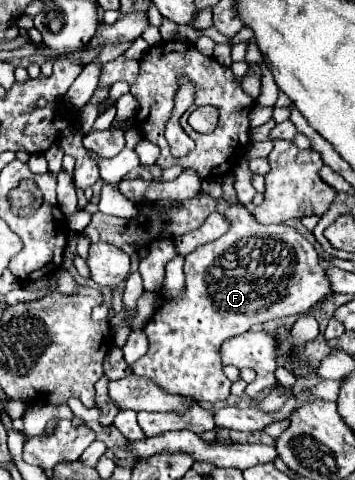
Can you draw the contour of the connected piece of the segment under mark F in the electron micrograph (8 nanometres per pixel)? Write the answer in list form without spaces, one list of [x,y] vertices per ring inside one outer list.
[[[224,180],[222,182],[222,188],[224,188],[224,200],[230,204],[230,210],[226,210],[224,214],[228,216],[230,220],[230,230],[220,236],[218,240],[214,242],[208,242],[204,246],[198,246],[194,252],[190,252],[186,256],[186,262],[184,262],[184,274],[186,274],[186,292],[182,298],[178,300],[162,300],[160,308],[154,312],[152,320],[146,322],[146,336],[148,336],[148,342],[150,342],[150,348],[148,348],[148,354],[142,356],[134,366],[132,370],[138,374],[138,376],[146,376],[146,378],[152,378],[152,382],[156,382],[158,386],[164,386],[164,390],[172,390],[172,394],[184,394],[184,396],[190,396],[194,398],[196,402],[210,402],[210,404],[216,404],[216,402],[222,402],[230,396],[230,380],[224,376],[222,372],[222,366],[220,366],[220,356],[218,356],[218,348],[220,344],[230,338],[230,336],[236,336],[236,334],[244,334],[250,326],[254,324],[264,324],[266,320],[278,320],[278,318],[286,318],[286,316],[292,316],[292,314],[304,314],[310,306],[314,306],[318,300],[322,300],[326,294],[330,294],[330,288],[328,286],[328,270],[322,266],[320,262],[320,254],[318,250],[314,248],[314,244],[310,240],[306,240],[296,228],[290,228],[286,224],[270,224],[270,226],[264,226],[260,222],[256,222],[256,218],[252,218],[252,214],[234,198],[234,182],[232,180]]]

